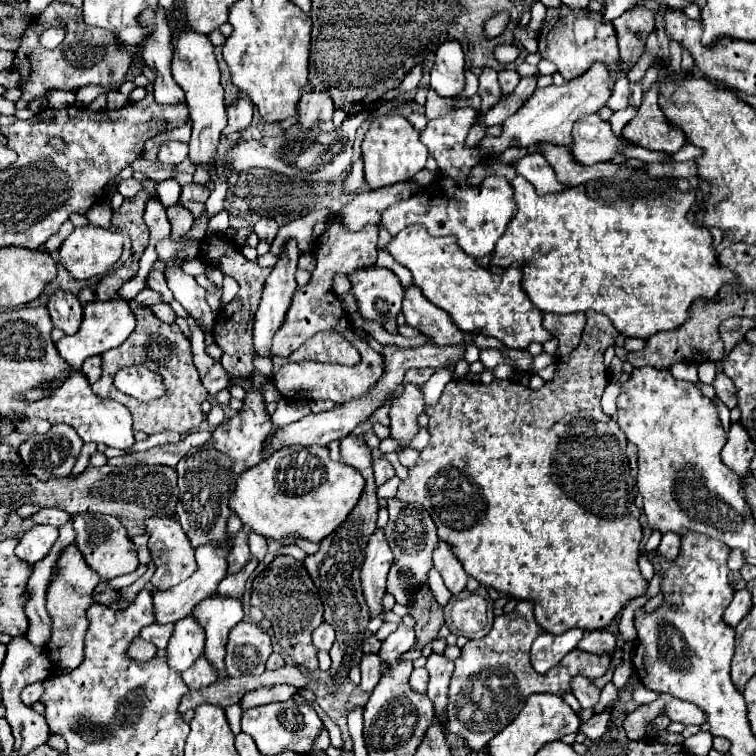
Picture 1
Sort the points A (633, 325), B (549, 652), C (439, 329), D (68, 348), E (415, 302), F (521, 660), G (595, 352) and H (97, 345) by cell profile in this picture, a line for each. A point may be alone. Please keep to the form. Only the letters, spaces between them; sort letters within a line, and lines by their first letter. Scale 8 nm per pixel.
A
B
C E
D H
F
G

